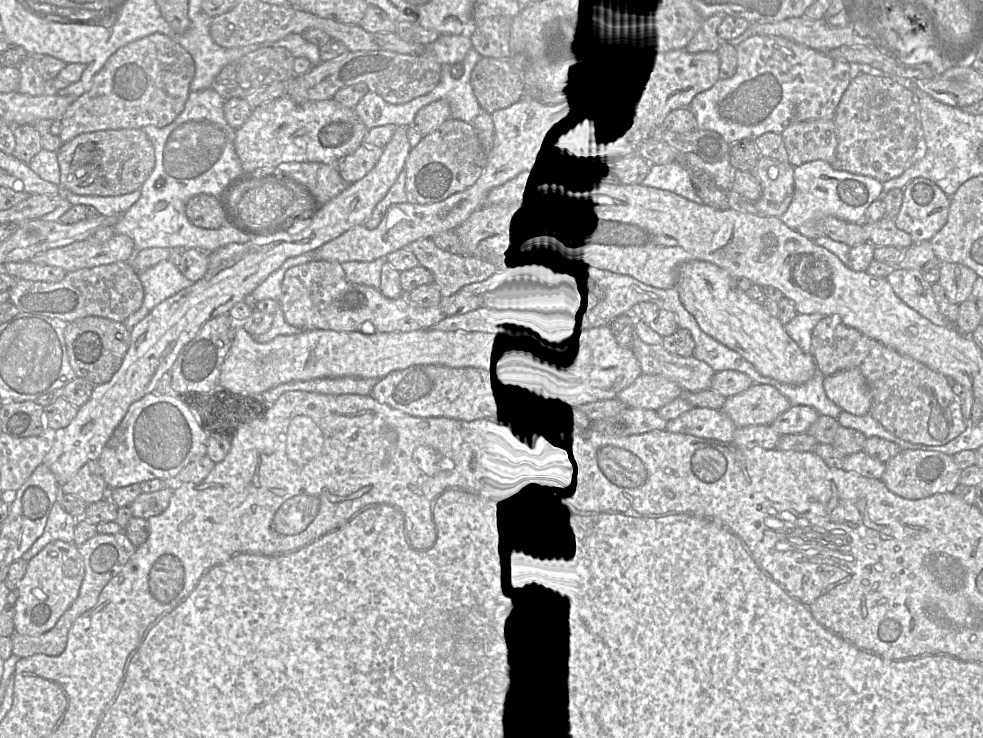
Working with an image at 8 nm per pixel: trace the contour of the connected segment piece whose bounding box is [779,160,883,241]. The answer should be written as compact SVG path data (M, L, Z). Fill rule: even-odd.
M814 160L794 167L794 194L787 211L780 220L790 229L814 241L822 237L822 221L836 217L860 224L867 208L882 198L883 183L864 175L834 169L823 160Z

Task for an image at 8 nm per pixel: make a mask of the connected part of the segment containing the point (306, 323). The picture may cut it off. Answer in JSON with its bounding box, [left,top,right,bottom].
[279,260,447,334]

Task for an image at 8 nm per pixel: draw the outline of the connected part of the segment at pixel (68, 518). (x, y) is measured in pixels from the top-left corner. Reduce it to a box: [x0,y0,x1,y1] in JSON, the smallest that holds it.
[22,502,77,562]

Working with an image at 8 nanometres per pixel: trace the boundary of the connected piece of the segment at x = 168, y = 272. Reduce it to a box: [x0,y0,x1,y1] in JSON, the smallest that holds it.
[124,260,194,331]

